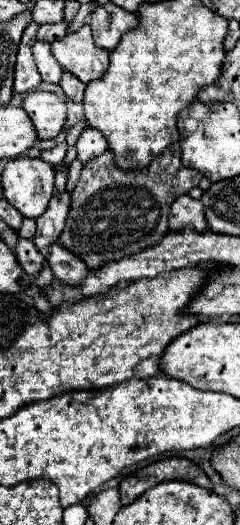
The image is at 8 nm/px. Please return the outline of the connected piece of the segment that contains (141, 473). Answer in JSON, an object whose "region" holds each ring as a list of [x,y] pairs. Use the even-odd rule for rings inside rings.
{"region":[[[165,458],[165,460],[153,462],[145,468],[137,470],[135,474],[129,474],[121,480],[121,484],[119,484],[121,504],[127,506],[127,504],[135,502],[149,488],[153,488],[161,482],[169,482],[169,480],[191,482],[191,484],[197,484],[201,488],[213,490],[211,480],[195,462],[191,462],[187,458]]]}

